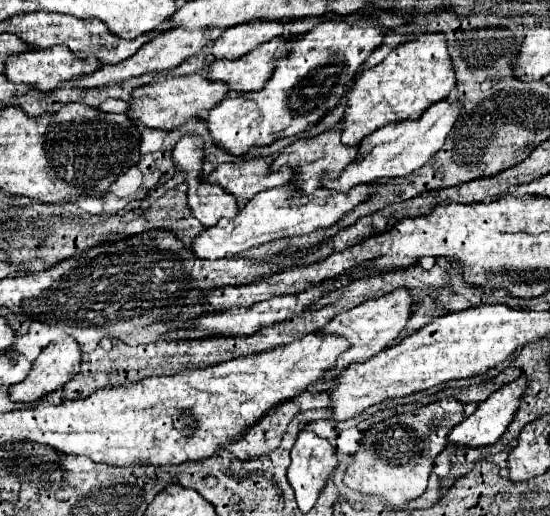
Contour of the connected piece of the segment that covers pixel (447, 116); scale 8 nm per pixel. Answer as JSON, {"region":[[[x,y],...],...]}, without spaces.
{"region":[[[444,98],[432,104],[428,110],[424,110],[424,114],[416,120],[402,120],[402,122],[394,122],[394,124],[386,124],[378,128],[372,136],[362,140],[356,162],[352,162],[342,172],[340,178],[336,180],[326,178],[324,186],[340,190],[340,192],[348,192],[356,184],[368,184],[370,180],[376,180],[376,178],[408,176],[414,170],[420,170],[442,148],[446,136],[450,134],[450,130],[454,128],[460,116],[460,110],[462,110],[460,102],[452,98]]]}

